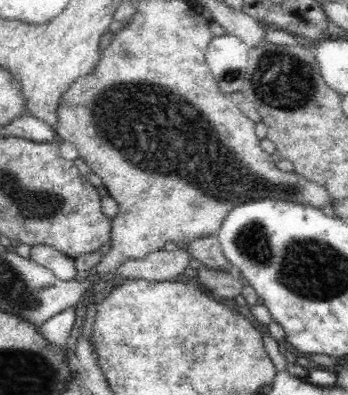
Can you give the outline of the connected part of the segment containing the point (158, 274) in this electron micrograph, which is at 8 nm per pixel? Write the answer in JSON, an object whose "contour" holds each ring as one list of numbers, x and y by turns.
{"contour":[[164,249,150,253,140,260,122,263,111,276,119,275,128,279,142,279,154,282,168,282,182,274,191,256,180,249,167,252]]}

